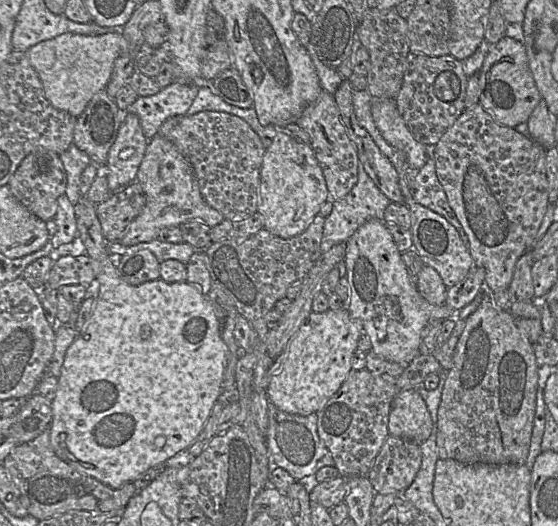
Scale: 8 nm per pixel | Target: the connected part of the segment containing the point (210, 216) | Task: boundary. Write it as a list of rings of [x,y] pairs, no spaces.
[[[156,134],[148,141],[136,182],[142,187],[146,202],[140,214],[130,223],[119,240],[124,246],[154,241],[162,228],[177,227],[190,220],[200,220],[212,228],[225,219],[203,199],[190,163],[170,140],[161,135]]]

